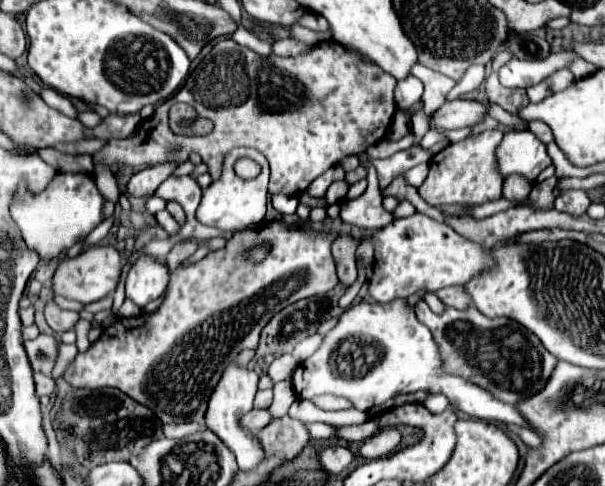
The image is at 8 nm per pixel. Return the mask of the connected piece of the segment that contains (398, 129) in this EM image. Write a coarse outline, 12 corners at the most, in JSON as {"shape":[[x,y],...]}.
{"shape":[[397,112],[391,124],[393,132],[386,138],[396,141],[411,132],[409,116]]}

